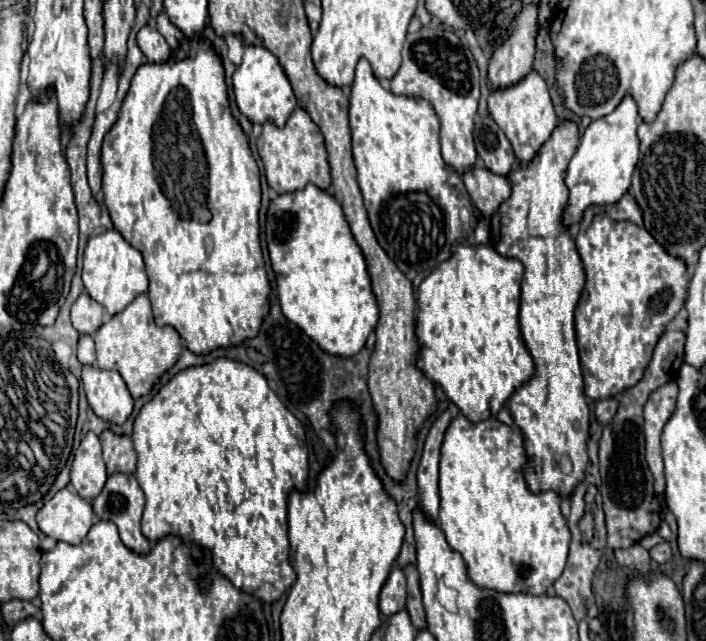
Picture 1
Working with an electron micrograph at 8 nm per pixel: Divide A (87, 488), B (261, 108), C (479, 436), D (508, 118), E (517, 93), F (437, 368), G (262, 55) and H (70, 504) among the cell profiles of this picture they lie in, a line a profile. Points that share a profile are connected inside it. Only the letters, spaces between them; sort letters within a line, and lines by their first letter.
A
B G
C
D E
F
H

